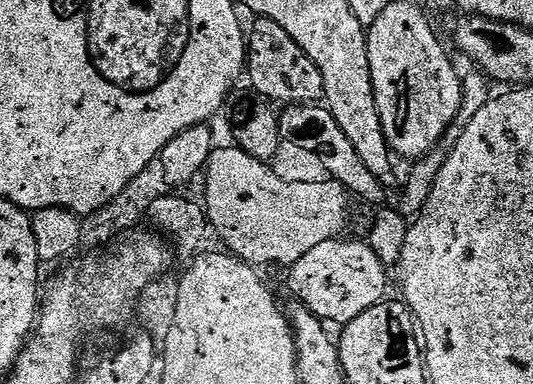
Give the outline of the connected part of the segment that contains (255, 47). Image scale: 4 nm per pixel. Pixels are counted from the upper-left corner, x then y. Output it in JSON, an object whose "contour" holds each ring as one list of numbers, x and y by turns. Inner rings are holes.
{"contour":[[256,18,255,24,249,27,249,50,247,52,246,74,251,74,250,86,266,99,279,105,292,103,319,103,323,99,323,78,321,69,313,65,313,61,281,29,277,21]]}

